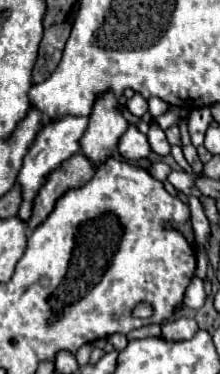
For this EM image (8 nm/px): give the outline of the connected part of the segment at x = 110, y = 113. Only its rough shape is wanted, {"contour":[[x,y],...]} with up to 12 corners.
{"contour":[[111,93],[97,97],[81,153],[101,165],[127,121]]}

